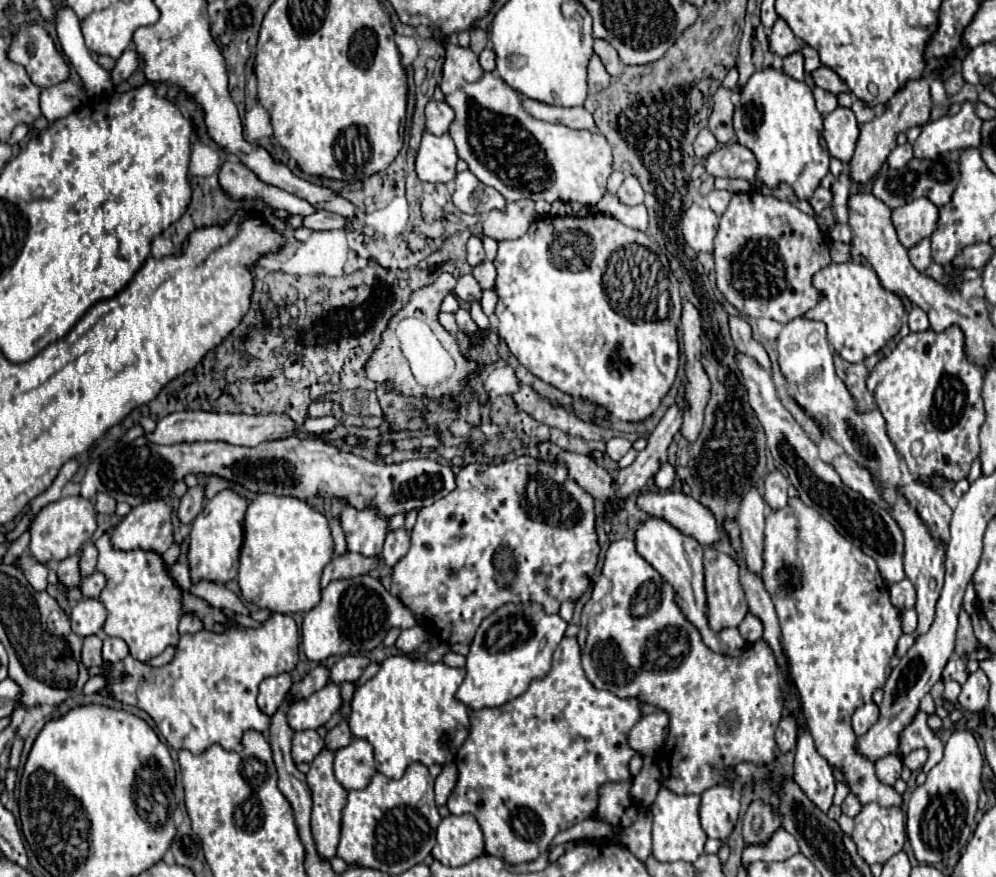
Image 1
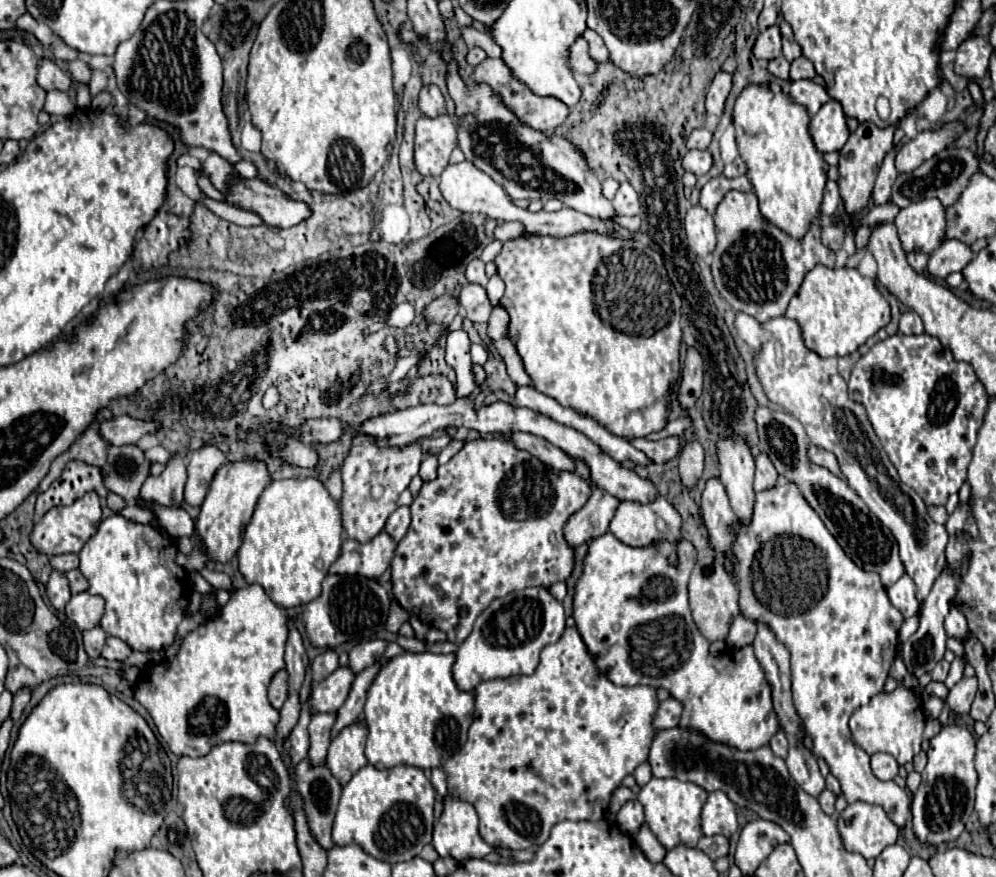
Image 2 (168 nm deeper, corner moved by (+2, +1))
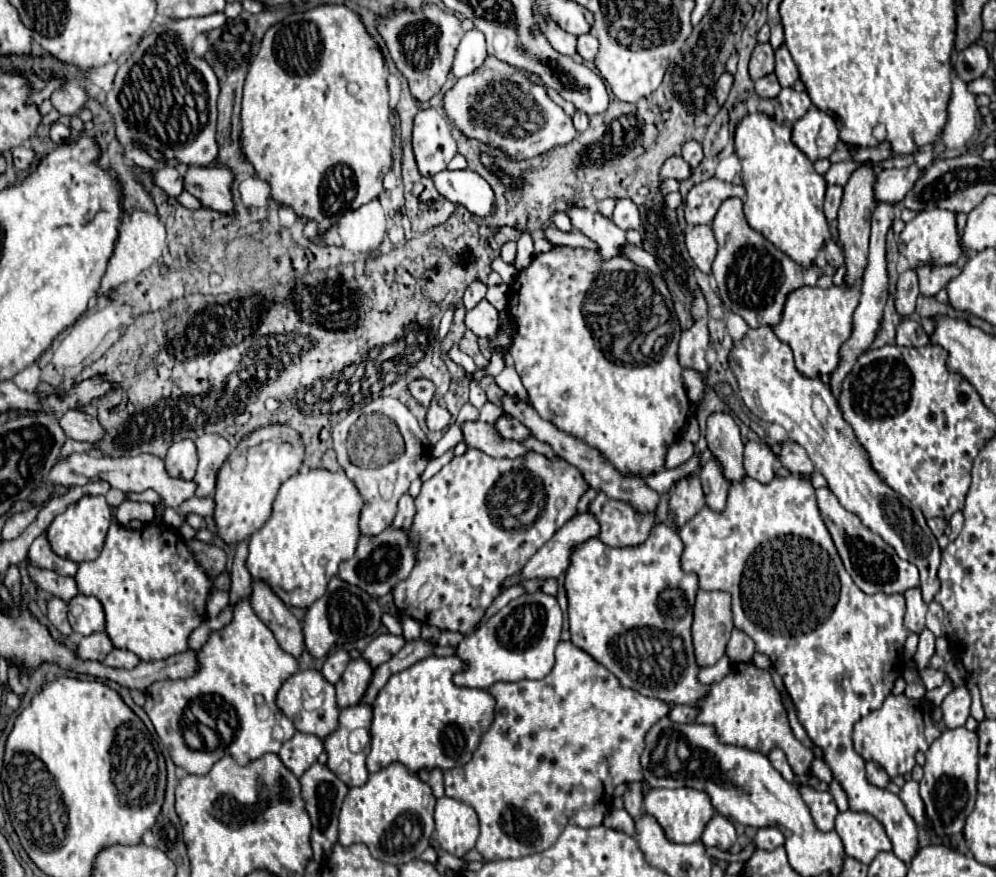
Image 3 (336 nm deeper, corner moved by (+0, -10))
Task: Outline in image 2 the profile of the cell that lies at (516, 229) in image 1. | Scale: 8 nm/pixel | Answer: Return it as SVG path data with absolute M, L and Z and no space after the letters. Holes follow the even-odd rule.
M503 222L501 226L495 228L495 238L501 240L501 242L507 242L507 240L513 240L513 238L519 238L523 234L523 224L521 222Z

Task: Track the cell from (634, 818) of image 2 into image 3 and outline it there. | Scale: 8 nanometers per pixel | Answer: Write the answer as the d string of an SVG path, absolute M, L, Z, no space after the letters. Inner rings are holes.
M629 783L627 785L627 791L623 795L623 801L625 801L625 811L635 819L639 821L643 817L643 791L641 791L641 783Z

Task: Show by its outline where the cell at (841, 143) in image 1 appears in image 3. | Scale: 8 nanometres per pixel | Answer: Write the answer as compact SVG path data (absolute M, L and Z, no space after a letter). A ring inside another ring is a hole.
M811 107L803 119L793 125L793 143L811 159L827 159L839 143L835 117Z

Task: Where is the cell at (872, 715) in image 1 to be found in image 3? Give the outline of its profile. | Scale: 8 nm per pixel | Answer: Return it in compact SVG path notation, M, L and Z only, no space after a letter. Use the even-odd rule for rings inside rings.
M889 695L881 709L859 719L853 731L855 751L865 761L877 761L891 777L905 775L915 767L915 753L927 751L929 745L941 735L939 727L931 721L931 711L925 701L913 701L905 695Z

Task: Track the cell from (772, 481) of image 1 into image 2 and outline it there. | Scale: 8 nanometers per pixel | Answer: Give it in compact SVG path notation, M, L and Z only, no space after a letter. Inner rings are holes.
M763 452L757 454L755 456L755 464L757 464L757 470L755 470L755 490L765 490L765 488L771 488L773 484L777 484L777 470L771 464L767 454L763 454Z

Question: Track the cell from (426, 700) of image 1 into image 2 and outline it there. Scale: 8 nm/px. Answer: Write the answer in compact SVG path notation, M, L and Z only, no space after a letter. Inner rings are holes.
M405 652L391 658L375 676L365 702L363 720L367 722L369 734L365 744L365 756L369 764L377 770L393 768L397 764L407 764L415 768L435 768L443 766L449 756L457 754L467 742L467 730L473 722L473 692L463 692L457 688L453 674L453 654L433 654L433 652Z

